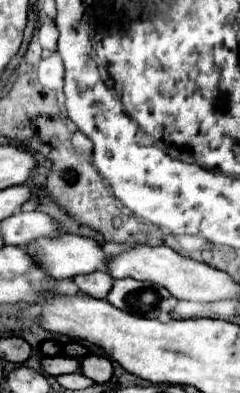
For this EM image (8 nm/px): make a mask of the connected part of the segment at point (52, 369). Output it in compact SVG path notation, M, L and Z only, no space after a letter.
M55 355L55 357L43 357L41 367L47 375L69 375L79 371L79 359L73 357L65 357L65 355Z

